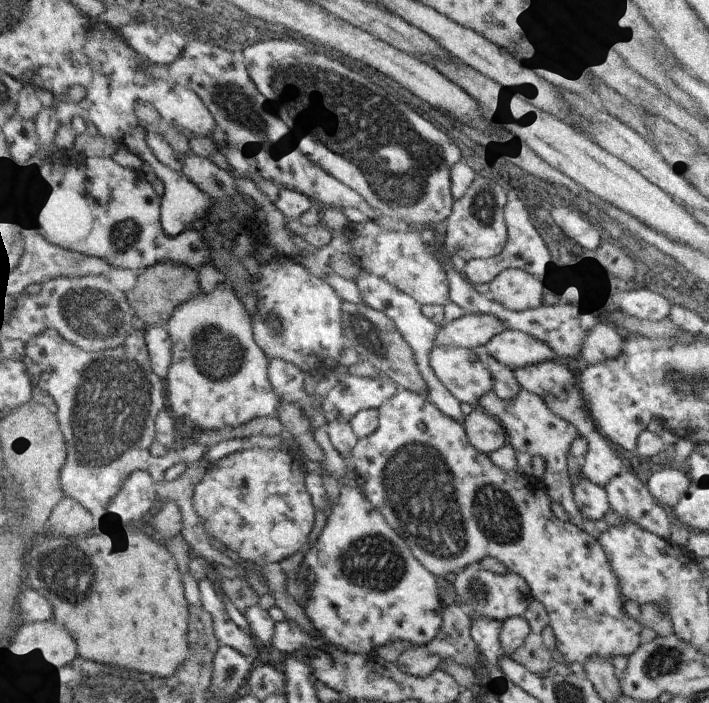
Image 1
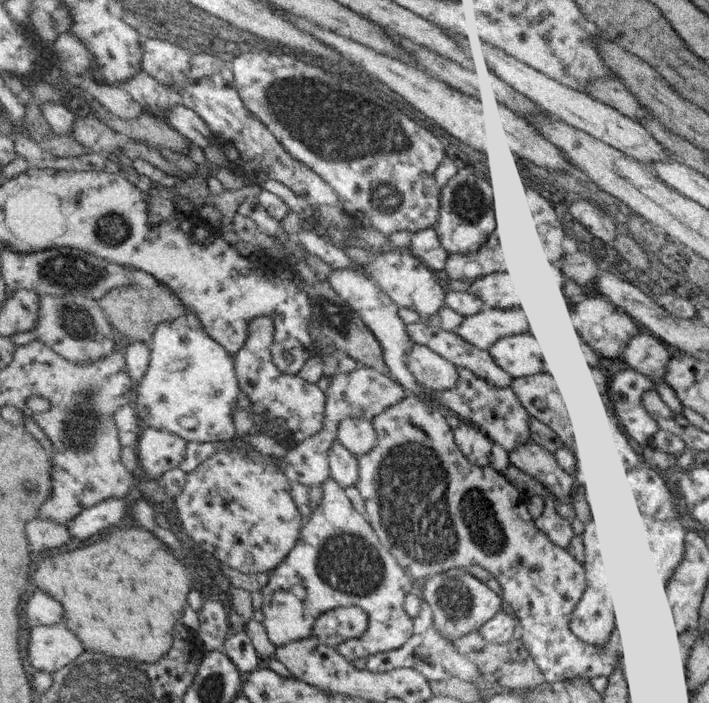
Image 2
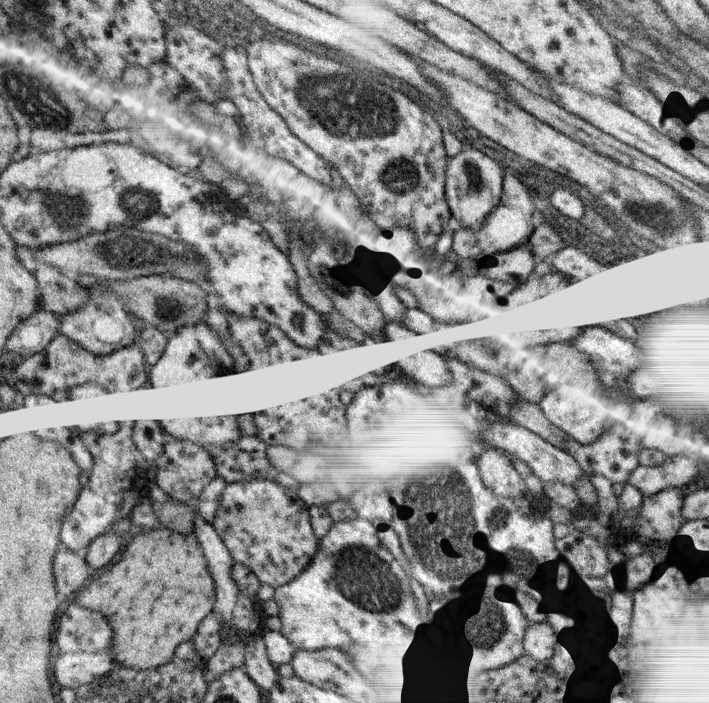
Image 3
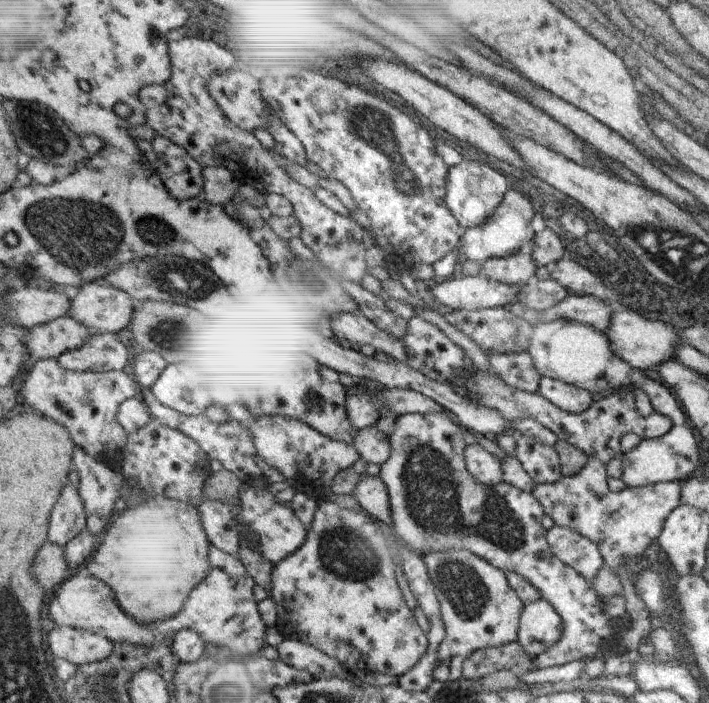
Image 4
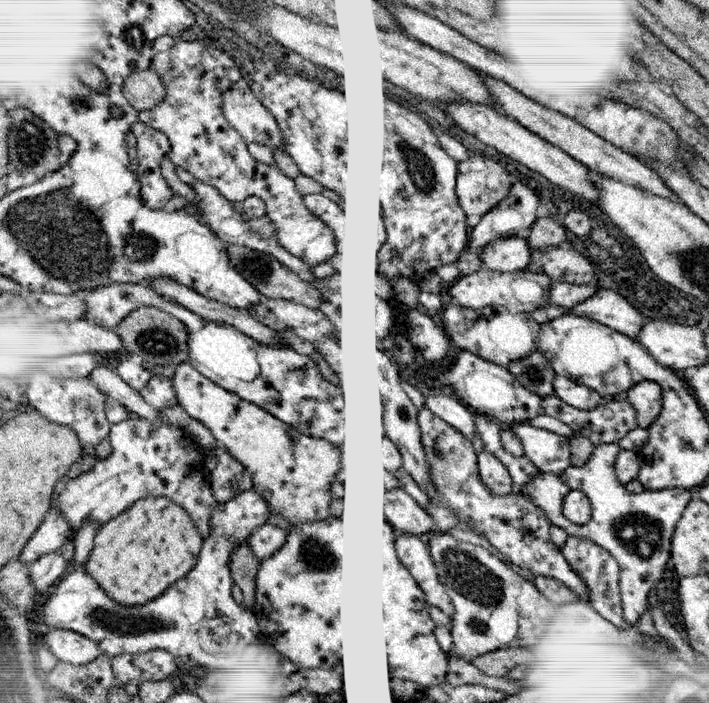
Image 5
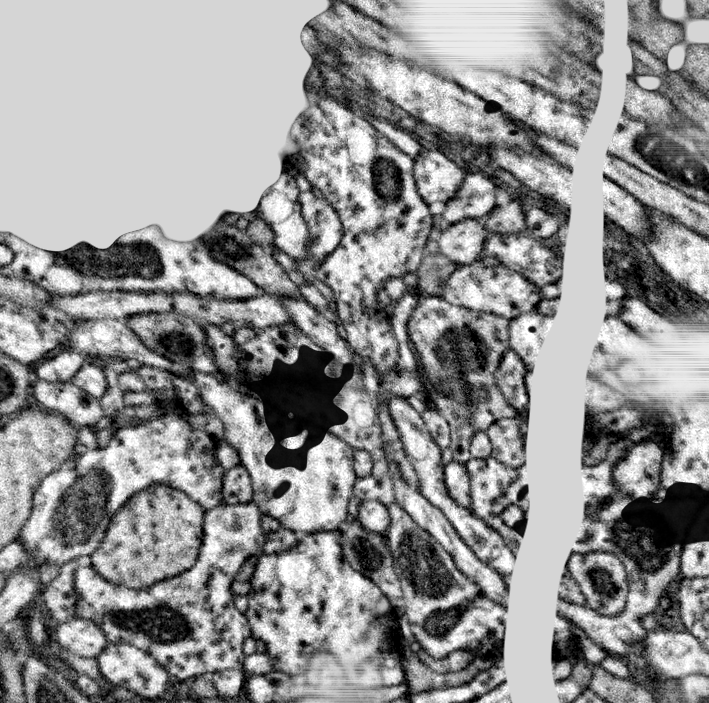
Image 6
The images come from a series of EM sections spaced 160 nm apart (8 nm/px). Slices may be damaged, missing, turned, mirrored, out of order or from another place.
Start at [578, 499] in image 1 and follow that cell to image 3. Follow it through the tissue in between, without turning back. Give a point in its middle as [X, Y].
[552, 465]

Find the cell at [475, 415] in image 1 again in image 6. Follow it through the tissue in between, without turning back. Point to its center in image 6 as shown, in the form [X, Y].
[458, 481]

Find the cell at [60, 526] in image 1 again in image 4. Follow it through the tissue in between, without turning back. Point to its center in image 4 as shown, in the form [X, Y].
[52, 570]

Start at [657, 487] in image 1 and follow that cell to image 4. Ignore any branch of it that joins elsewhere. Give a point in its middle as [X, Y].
[706, 494]

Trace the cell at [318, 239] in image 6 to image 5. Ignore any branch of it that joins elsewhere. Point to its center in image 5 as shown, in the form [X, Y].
[335, 216]

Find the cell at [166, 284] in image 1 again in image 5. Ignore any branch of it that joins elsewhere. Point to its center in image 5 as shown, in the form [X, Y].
[157, 338]

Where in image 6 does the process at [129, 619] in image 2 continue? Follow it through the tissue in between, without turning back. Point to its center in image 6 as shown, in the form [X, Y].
[157, 535]

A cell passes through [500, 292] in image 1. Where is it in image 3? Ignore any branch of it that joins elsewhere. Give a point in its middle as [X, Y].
[518, 266]

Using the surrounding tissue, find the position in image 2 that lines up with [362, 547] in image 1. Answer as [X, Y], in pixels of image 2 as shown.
[347, 551]

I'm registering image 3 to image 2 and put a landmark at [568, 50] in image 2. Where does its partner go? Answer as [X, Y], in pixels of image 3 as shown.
[556, 33]

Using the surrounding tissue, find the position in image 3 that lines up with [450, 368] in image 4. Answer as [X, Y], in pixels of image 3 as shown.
[458, 380]

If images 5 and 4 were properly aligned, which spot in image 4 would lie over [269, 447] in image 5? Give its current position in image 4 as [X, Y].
[287, 446]

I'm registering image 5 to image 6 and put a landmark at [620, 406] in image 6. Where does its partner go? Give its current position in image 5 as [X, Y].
[599, 403]

